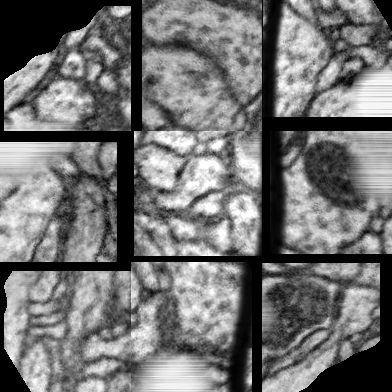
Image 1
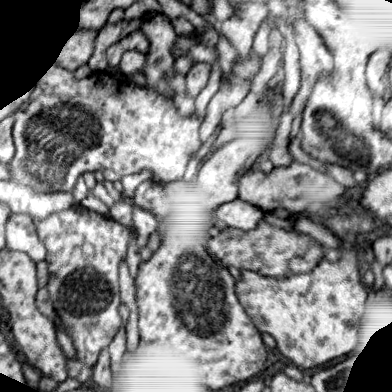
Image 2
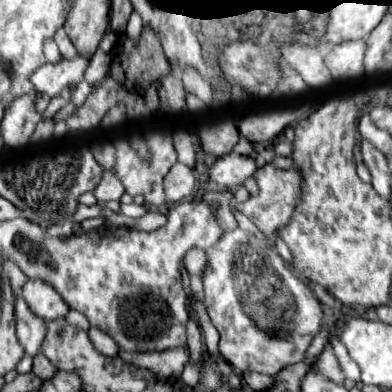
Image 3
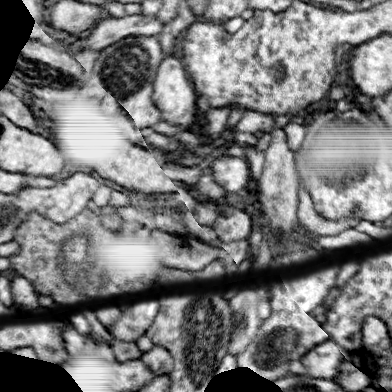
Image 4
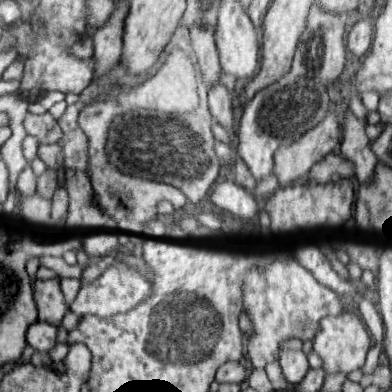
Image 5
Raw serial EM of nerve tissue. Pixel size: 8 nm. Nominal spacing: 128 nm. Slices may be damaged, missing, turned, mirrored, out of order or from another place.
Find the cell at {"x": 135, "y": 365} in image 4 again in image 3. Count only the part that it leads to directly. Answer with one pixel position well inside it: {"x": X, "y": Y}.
{"x": 18, "y": 124}

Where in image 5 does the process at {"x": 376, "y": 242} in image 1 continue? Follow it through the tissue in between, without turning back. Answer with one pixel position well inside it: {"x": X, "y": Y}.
{"x": 50, "y": 299}

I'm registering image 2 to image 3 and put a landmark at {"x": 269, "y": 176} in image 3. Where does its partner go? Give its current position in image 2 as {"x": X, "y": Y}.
{"x": 261, "y": 237}

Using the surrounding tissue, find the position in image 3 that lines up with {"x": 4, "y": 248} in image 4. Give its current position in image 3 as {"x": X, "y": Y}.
{"x": 134, "y": 1}

